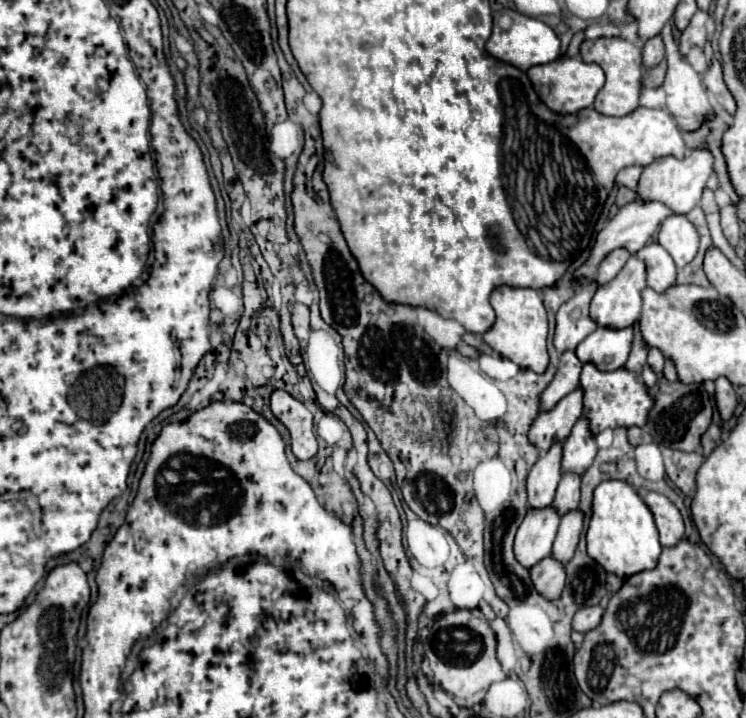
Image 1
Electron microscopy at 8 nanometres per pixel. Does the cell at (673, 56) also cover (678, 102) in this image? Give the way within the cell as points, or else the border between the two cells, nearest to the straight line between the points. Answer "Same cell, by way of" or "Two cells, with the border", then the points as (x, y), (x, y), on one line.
Same cell, by way of (680, 79)

